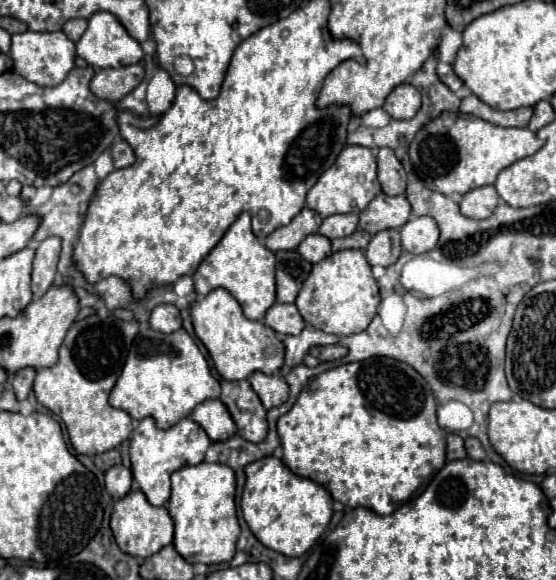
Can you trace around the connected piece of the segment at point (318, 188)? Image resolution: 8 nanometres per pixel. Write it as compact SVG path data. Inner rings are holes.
M346 145L334 165L326 169L316 185L306 195L306 207L320 213L320 217L330 217L336 213L360 213L378 193L382 193L376 177L376 157L372 149L360 145Z

